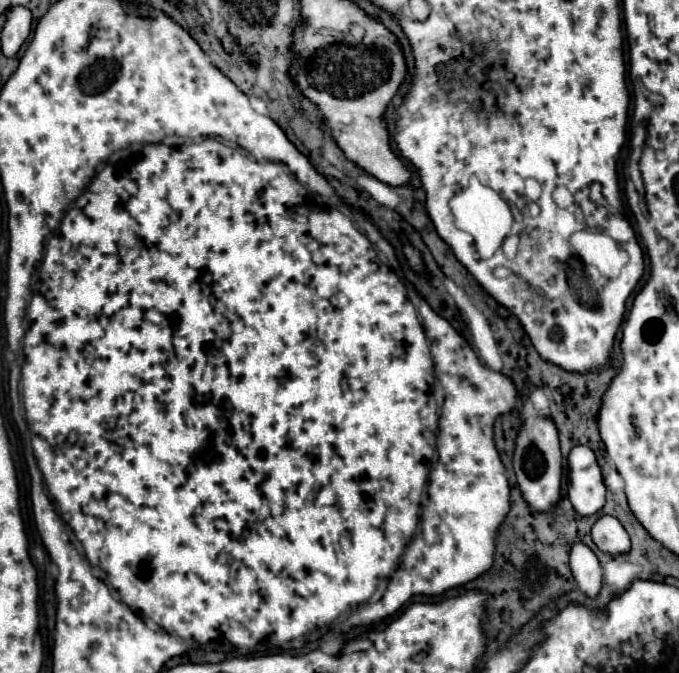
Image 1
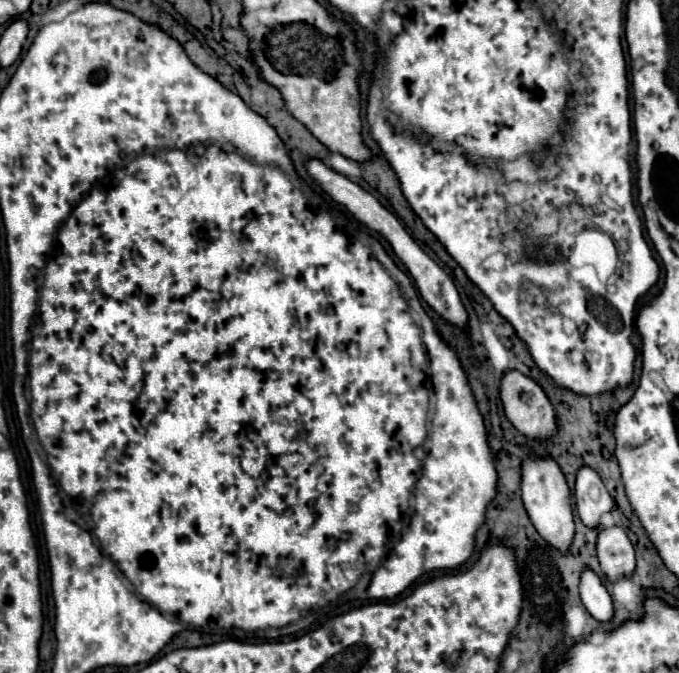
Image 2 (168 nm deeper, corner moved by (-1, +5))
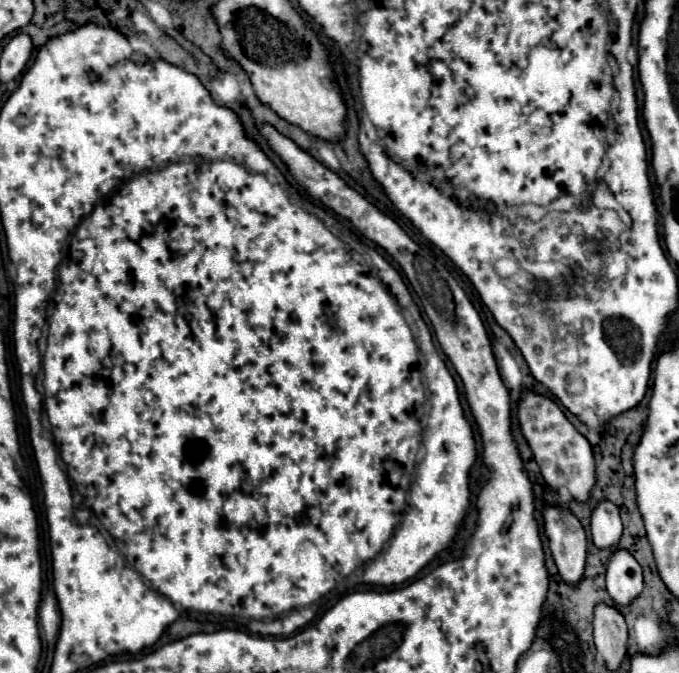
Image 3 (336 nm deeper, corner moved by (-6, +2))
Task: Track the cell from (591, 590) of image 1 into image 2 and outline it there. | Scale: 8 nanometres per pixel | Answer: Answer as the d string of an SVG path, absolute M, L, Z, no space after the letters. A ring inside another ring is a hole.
M582 569L582 577L580 577L580 599L584 603L584 607L590 611L590 615L598 621L608 621L614 615L612 609L612 599L610 593L606 589L606 585L602 583L602 579L590 569Z

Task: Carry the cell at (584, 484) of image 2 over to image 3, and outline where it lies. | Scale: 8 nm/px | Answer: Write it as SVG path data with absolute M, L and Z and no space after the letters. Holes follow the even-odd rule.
M601 502L591 516L591 538L597 548L617 546L623 534L619 510L611 502Z

